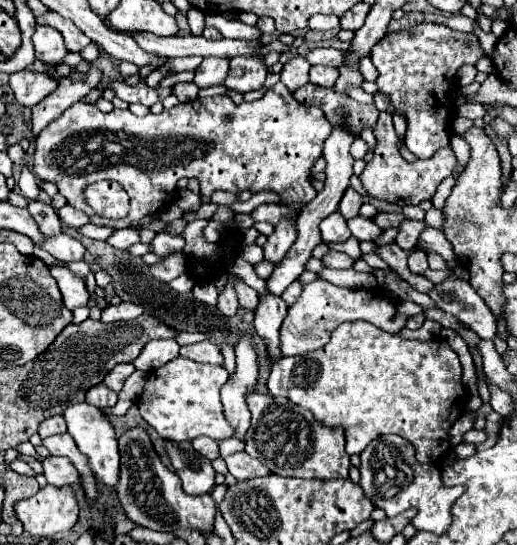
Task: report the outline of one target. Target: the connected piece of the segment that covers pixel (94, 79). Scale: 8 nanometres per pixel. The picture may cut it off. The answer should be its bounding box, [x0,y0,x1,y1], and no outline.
[26,67,101,155]

